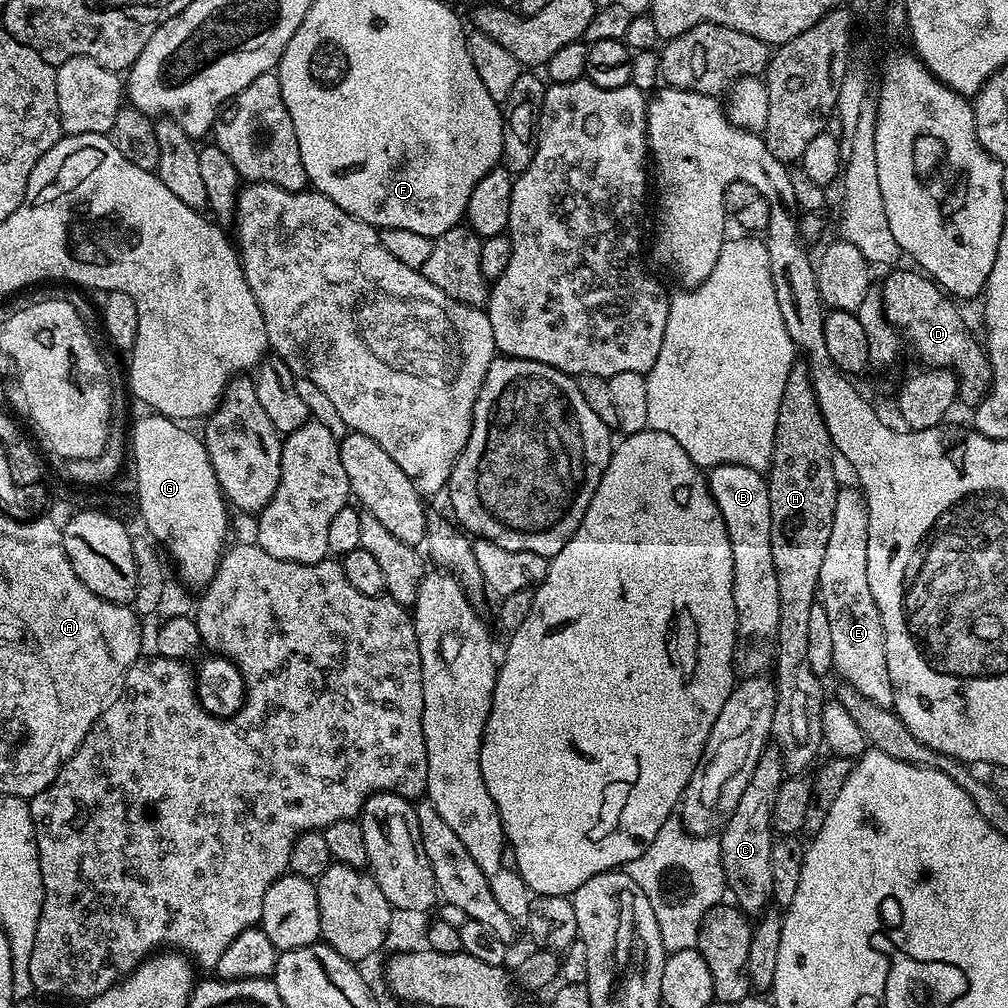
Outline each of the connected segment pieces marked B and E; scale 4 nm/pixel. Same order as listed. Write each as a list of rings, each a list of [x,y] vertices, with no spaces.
[[[717,464],[707,473],[708,489],[722,514],[722,522],[726,522],[726,530],[730,538],[730,550],[734,554],[734,610],[736,611],[736,667],[741,677],[759,676],[773,667],[776,654],[776,635],[778,634],[778,574],[774,574],[774,554],[770,554],[770,498],[768,482],[761,473],[741,464]]]
[[[841,487],[836,495],[830,542],[826,546],[826,558],[822,558],[818,602],[826,610],[826,618],[830,618],[830,635],[834,641],[833,669],[837,673],[840,671],[847,687],[858,690],[858,694],[874,706],[892,708],[894,690],[890,670],[886,670],[884,627],[866,578],[868,509],[861,493],[853,488]]]

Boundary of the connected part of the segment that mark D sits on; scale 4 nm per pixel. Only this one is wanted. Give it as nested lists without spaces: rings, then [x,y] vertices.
[[[911,267],[892,272],[884,280],[882,303],[884,316],[895,326],[903,339],[916,351],[921,365],[928,368],[950,368],[956,373],[960,390],[959,403],[975,406],[992,388],[992,367],[985,349],[972,337],[964,316],[959,312],[957,301],[949,296],[935,280]]]

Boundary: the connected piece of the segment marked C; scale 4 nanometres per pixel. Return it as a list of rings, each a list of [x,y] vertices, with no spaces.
[[[775,746],[765,748],[762,758],[758,758],[758,766],[754,766],[750,786],[746,786],[734,814],[730,814],[730,818],[718,833],[726,888],[736,907],[745,914],[763,913],[772,900],[774,882],[774,874],[770,874],[770,850],[774,839],[772,803],[784,779],[786,773],[780,749]]]

